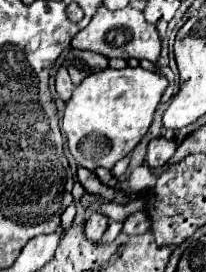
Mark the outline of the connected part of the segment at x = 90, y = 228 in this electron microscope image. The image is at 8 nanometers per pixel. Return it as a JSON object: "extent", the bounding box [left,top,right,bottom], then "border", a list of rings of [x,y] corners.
{"extent":[84,213,108,241],"border":[[[92,213],[90,215],[90,219],[86,221],[86,225],[84,225],[84,233],[86,233],[86,237],[90,239],[90,241],[100,241],[102,239],[102,235],[106,233],[106,229],[108,229],[108,217],[106,215],[102,215],[102,213]]]}

